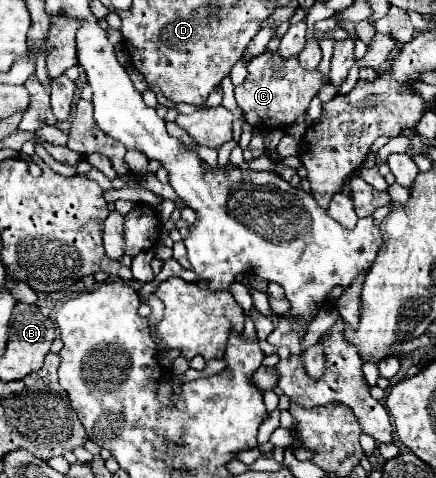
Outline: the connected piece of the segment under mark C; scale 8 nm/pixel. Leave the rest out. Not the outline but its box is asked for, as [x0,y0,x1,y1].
[234,53,322,127]

